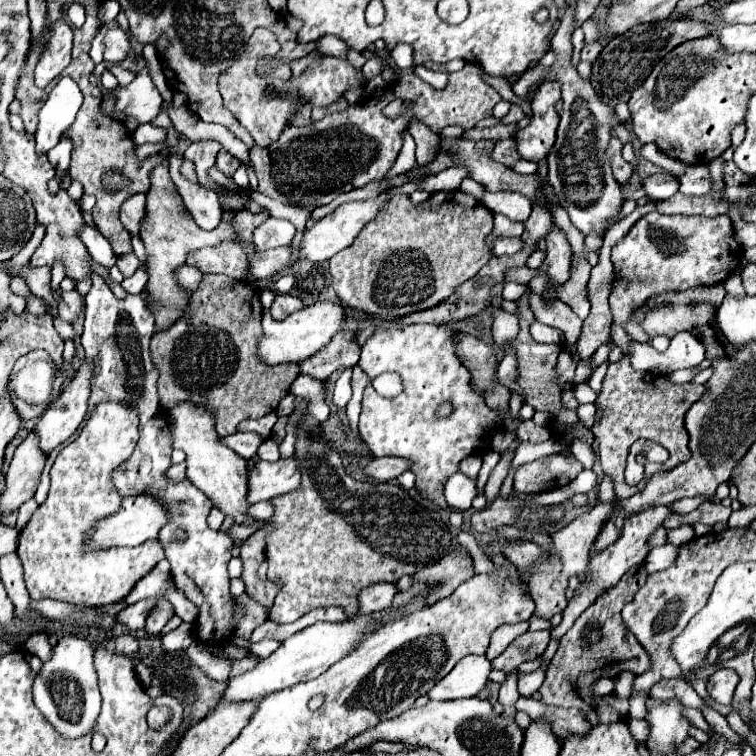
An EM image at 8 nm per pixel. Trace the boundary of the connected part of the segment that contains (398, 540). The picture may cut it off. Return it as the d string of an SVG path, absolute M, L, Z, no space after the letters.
M303 415L297 429L295 453L301 459L303 479L301 487L271 499L275 505L275 533L267 537L267 557L269 557L269 579L283 579L283 589L275 597L269 619L275 623L291 623L301 615L317 609L337 605L345 615L355 617L359 613L359 591L379 581L397 581L403 573L417 573L417 569L433 567L439 557L451 547L453 535L449 525L441 519L439 511L423 507L407 495L405 489L391 483L367 483L357 481L347 475L341 465L341 455L329 449L319 435L319 421Z

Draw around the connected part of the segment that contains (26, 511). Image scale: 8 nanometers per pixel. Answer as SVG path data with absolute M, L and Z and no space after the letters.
M29 499L29 501L25 501L25 503L19 507L19 517L17 517L17 529L19 529L19 531L27 525L29 517L33 515L33 511L35 511L37 507L39 507L39 505L35 503L35 499Z

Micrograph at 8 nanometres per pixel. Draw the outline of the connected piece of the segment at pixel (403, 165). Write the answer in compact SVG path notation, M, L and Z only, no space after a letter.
M407 131L403 135L403 149L401 149L395 165L391 167L391 171L385 177L395 177L395 175L401 175L401 173L407 173L413 167L415 167L415 141L413 141L411 133Z

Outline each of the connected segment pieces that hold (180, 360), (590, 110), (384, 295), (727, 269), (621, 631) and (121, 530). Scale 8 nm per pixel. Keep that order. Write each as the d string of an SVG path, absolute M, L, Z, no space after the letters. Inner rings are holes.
M203 275L199 287L189 293L189 305L169 329L155 331L151 339L151 355L159 369L159 397L165 409L173 409L181 401L201 405L215 419L219 437L231 435L239 421L259 419L277 409L279 401L289 393L291 383L299 377L299 363L265 365L257 357L257 341L261 337L261 303L259 289L235 281L227 275Z
M567 7L559 31L551 39L551 49L557 53L555 65L547 73L547 81L557 79L563 85L563 111L561 123L557 129L557 141L547 155L549 175L547 181L551 185L551 193L555 201L569 213L571 223L583 233L603 233L611 219L621 213L623 205L623 189L613 177L611 161L607 159L607 143L613 137L611 127L619 123L615 109L605 105L591 87L589 81L581 79L577 69L571 67L571 33L573 33L573 11Z
M463 191L435 193L421 205L413 205L409 195L397 195L361 229L357 239L347 249L329 259L333 289L341 303L379 317L403 317L413 311L429 309L445 301L457 285L471 279L483 265L487 265L491 251L485 245L485 237L491 229L493 213Z
M647 213L641 217L621 243L613 247L613 265L615 265L615 283L609 297L613 325L611 339L623 353L635 343L627 333L625 325L631 319L633 311L643 307L649 299L659 293L687 291L695 287L711 287L723 283L733 275L743 257L743 247L735 239L733 223L727 215L703 217L703 215L661 215Z
M644 563L629 569L617 585L601 593L595 599L595 603L589 605L579 615L579 619L565 633L565 637L561 637L559 649L555 657L551 659L551 665L545 673L545 681L539 689L543 703L557 705L557 707L577 707L593 725L627 719L627 713L629 713L627 701L619 701L613 695L593 697L591 685L599 677L616 678L625 671L638 675L645 669L649 669L651 662L645 649L641 649L641 643L637 641L637 637L633 637L633 633L625 629L625 621L621 621L621 605L625 605L627 601L633 601L633 595L645 584L647 577L648 572ZM631 659L639 659L639 663L625 663Z
M147 493L137 495L137 497L125 497L121 509L115 515L101 519L95 525L95 529L91 531L91 535L85 541L85 547L87 549L99 549L99 547L105 549L105 547L115 547L115 545L129 545L129 547L141 545L149 539L157 539L159 529L169 523L169 517L171 517L169 509L165 509L165 505L161 505L155 497L149 497Z

